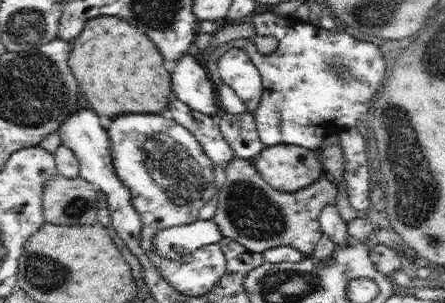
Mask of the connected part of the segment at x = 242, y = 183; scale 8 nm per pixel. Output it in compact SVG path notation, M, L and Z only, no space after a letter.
M235 157L225 168L226 180L218 190L218 205L214 223L223 237L243 245L249 252L267 252L273 247L290 246L305 257L310 257L323 237L320 227L321 211L327 205L336 205L338 187L324 176L306 188L282 192L269 185L258 172L252 160Z

